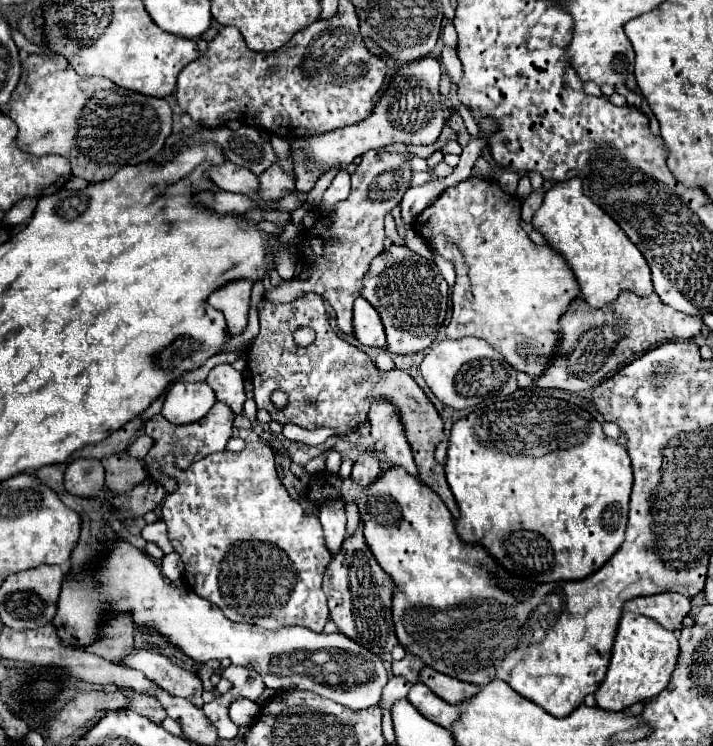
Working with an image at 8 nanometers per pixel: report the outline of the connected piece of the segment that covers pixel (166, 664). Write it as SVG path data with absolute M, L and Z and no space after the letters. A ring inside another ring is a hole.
M131 649L131 653L125 655L119 661L119 665L133 667L133 669L145 673L145 677L149 677L153 683L157 683L161 689L169 691L171 695L183 697L183 699L191 701L195 707L203 707L201 679L195 673L185 671L183 667L171 663L163 655L145 651L145 649L141 649L141 651Z

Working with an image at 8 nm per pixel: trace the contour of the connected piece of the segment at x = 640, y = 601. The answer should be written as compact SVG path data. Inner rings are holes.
M659 593L649 597L635 597L623 605L623 611L639 613L655 619L667 629L681 629L681 619L689 613L691 603L685 595L679 593Z

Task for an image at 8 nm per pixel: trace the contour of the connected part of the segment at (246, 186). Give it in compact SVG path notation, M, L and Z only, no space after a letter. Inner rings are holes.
M225 161L221 165L213 165L207 169L207 177L211 179L213 185L217 185L223 191L231 193L243 193L257 197L257 177L249 173L249 169L241 169L233 161Z

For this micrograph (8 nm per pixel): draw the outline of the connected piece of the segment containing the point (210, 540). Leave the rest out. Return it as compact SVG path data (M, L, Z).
M249 441L239 453L211 453L181 471L175 479L179 483L177 491L165 497L161 513L169 529L171 545L185 563L183 583L199 597L217 605L231 621L253 623L265 629L301 625L323 631L329 609L321 579L331 561L331 553L325 549L319 519L307 515L281 485L271 445L267 441Z

